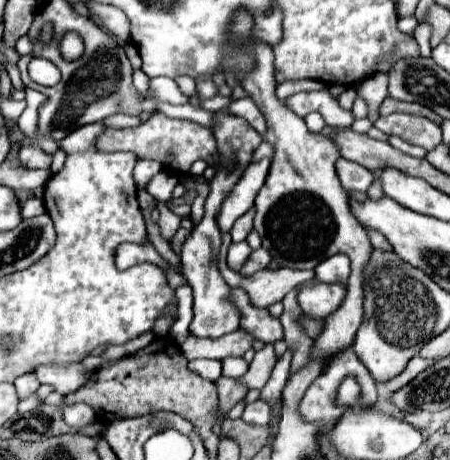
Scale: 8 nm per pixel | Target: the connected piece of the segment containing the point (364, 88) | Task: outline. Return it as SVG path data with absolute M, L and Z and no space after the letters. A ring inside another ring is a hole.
M379 73L379 75L369 77L367 81L363 81L359 85L357 95L367 101L367 105L369 105L369 119L375 121L379 117L379 105L387 97L387 75Z

